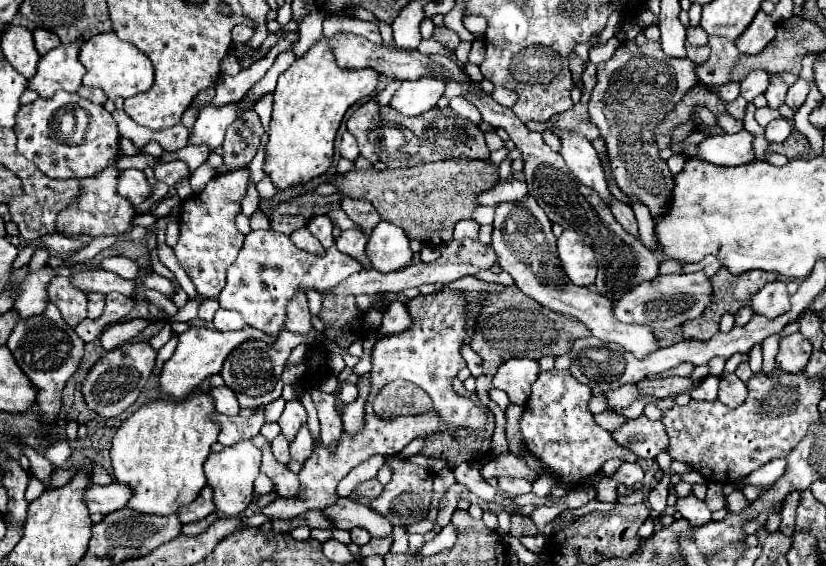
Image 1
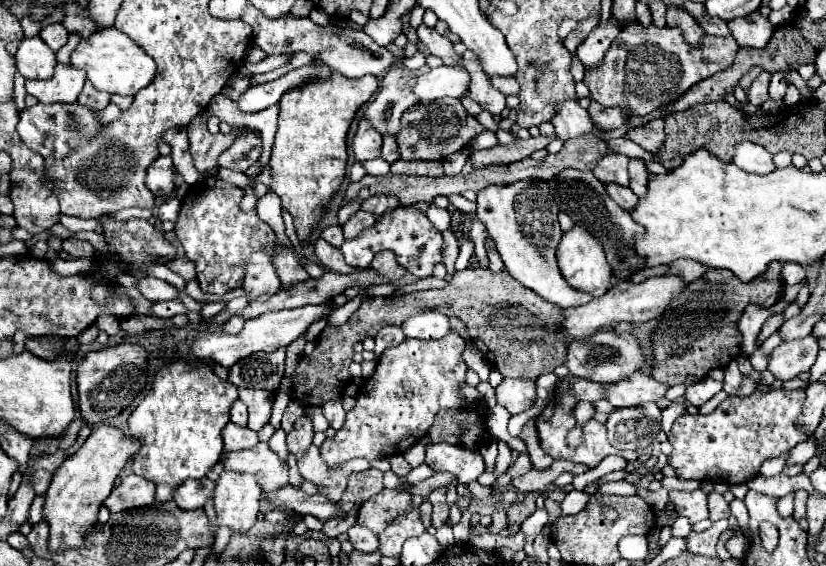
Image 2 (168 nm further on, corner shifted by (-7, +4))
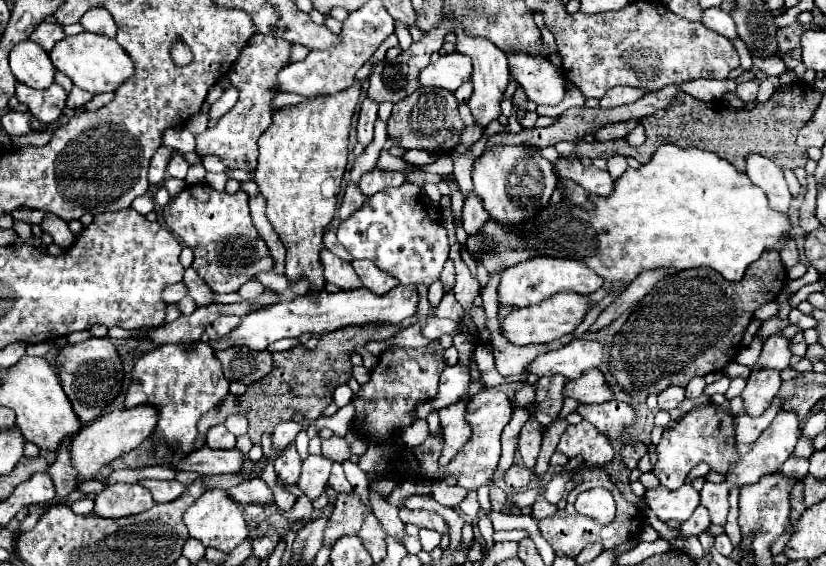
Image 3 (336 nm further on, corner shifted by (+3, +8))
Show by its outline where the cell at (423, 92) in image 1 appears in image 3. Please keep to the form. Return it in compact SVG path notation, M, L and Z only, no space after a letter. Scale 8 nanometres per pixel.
M461 52L441 54L437 62L431 62L419 76L419 82L423 86L437 86L455 92L463 82L471 78L473 66L471 58Z

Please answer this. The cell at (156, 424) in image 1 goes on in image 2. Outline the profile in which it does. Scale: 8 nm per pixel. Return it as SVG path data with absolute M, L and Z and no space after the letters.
M177 360L155 374L153 386L147 392L145 400L129 416L129 434L139 436L139 442L141 442L139 452L131 458L131 470L133 474L139 474L151 480L153 484L157 484L155 502L173 500L173 492L179 488L179 484L183 484L189 478L201 480L203 476L207 476L213 464L219 462L223 452L221 430L229 422L229 408L235 398L237 398L237 388L231 382L223 382L213 372L213 368L203 364L189 366L183 360Z

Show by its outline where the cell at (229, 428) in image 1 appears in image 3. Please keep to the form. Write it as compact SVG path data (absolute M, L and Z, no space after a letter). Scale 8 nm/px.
M223 424L213 426L207 432L207 446L217 448L217 450L231 450L235 448L235 436L229 434L229 430Z

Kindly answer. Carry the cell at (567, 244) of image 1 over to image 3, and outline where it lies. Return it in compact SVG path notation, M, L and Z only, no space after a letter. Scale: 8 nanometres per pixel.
M535 258L535 260L527 260L517 266L507 268L501 276L499 286L497 286L497 294L499 294L499 304L521 308L521 306L531 306L535 302L541 302L559 290L571 290L577 294L591 294L591 292L599 290L601 286L603 286L603 278L597 276L593 270L589 270L583 262Z

